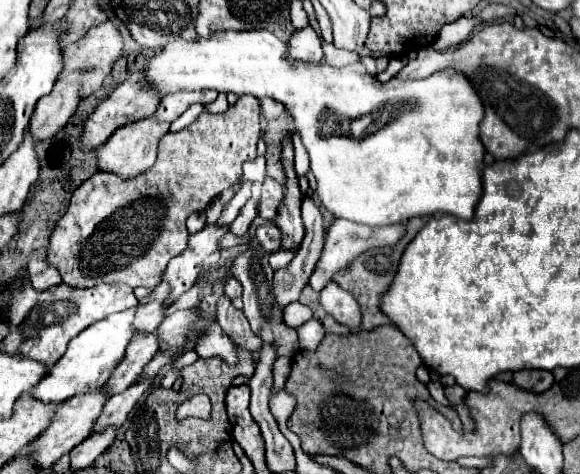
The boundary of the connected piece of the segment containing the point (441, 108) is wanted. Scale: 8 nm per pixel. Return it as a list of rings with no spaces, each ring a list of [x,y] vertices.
[[[252,30],[252,32],[222,32],[218,36],[212,38],[200,38],[196,42],[172,42],[166,48],[158,50],[154,58],[150,58],[148,66],[146,66],[146,74],[150,78],[150,82],[162,92],[176,92],[176,90],[218,90],[218,92],[234,92],[236,96],[242,94],[252,94],[256,98],[264,98],[270,96],[278,102],[282,102],[286,106],[286,110],[290,112],[290,116],[294,118],[296,130],[300,134],[300,140],[310,156],[310,172],[316,178],[316,198],[322,210],[326,210],[330,216],[334,218],[344,218],[356,224],[366,224],[372,228],[380,228],[380,226],[390,226],[390,224],[400,224],[406,222],[414,216],[426,216],[426,214],[436,214],[436,212],[446,212],[446,214],[454,214],[462,220],[470,220],[474,214],[474,206],[480,198],[482,192],[482,182],[480,182],[480,164],[482,164],[482,156],[484,156],[484,146],[480,144],[480,138],[476,136],[478,132],[478,124],[484,118],[484,110],[480,108],[480,98],[476,96],[476,92],[472,92],[472,86],[468,84],[468,80],[464,80],[464,76],[456,76],[456,72],[436,72],[436,76],[428,76],[422,80],[400,80],[400,78],[392,78],[388,82],[380,82],[376,76],[370,76],[364,68],[364,64],[360,60],[356,60],[350,66],[344,68],[334,68],[326,62],[290,62],[288,60],[288,42],[282,42],[278,36],[274,36],[268,30]]]

